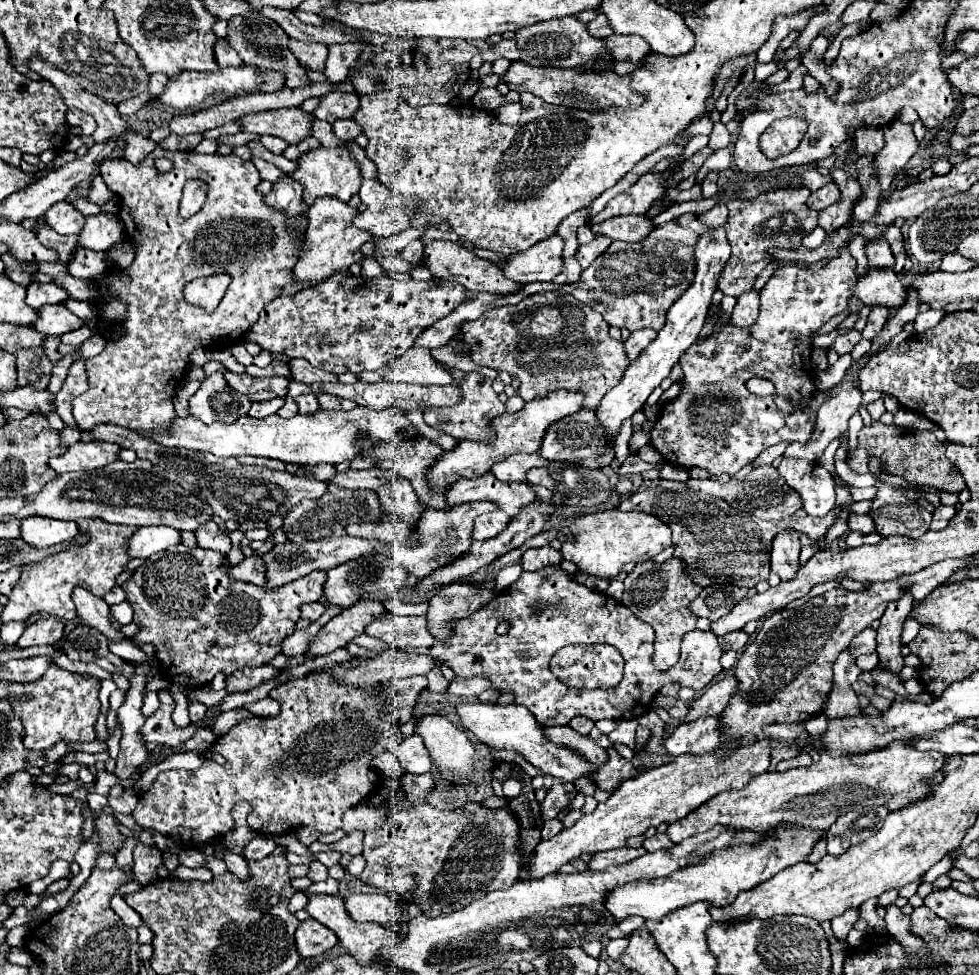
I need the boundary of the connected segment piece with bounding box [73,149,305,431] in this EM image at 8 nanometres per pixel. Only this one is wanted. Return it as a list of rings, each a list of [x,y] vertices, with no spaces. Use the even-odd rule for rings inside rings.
[[[155,149],[151,155],[145,157],[145,161],[143,161],[139,167],[131,165],[131,163],[125,161],[125,159],[105,159],[105,161],[101,163],[101,177],[103,177],[103,181],[107,183],[107,187],[109,187],[113,193],[117,193],[119,199],[121,199],[119,217],[125,221],[125,235],[127,235],[127,239],[129,239],[129,241],[133,243],[133,247],[135,247],[135,261],[133,261],[133,265],[129,265],[129,267],[125,267],[125,269],[109,267],[103,275],[99,275],[99,277],[95,277],[95,279],[89,279],[89,283],[93,285],[91,289],[97,291],[99,303],[103,303],[103,305],[99,305],[99,307],[105,307],[109,301],[121,301],[121,303],[127,307],[125,321],[119,323],[121,327],[125,327],[125,333],[119,335],[115,341],[107,341],[105,349],[103,349],[99,355],[95,355],[95,357],[91,357],[91,359],[85,361],[85,363],[87,363],[85,369],[87,369],[87,377],[89,377],[89,391],[83,393],[83,395],[77,395],[77,397],[73,399],[73,415],[75,415],[75,421],[79,423],[79,427],[81,427],[83,431],[87,431],[89,427],[93,427],[93,425],[97,425],[97,423],[113,423],[113,425],[119,425],[119,427],[141,429],[141,431],[165,431],[165,429],[171,425],[171,421],[175,419],[173,393],[175,393],[175,389],[185,381],[185,373],[187,373],[187,363],[189,363],[191,351],[193,351],[193,349],[199,349],[199,347],[201,347],[201,349],[219,349],[219,347],[221,347],[221,349],[227,349],[227,347],[231,347],[231,345],[243,341],[245,331],[249,331],[249,327],[253,327],[253,323],[255,323],[257,317],[259,317],[259,311],[261,311],[269,301],[277,299],[277,297],[281,295],[281,289],[283,289],[289,281],[293,281],[293,267],[295,267],[295,263],[297,263],[297,255],[299,255],[299,251],[301,251],[301,243],[305,243],[305,241],[303,241],[303,239],[305,239],[305,233],[297,231],[295,227],[293,227],[293,231],[289,231],[289,219],[285,219],[285,215],[281,215],[281,211],[273,211],[271,207],[265,207],[265,195],[261,195],[261,193],[257,191],[257,185],[259,185],[259,181],[261,181],[261,179],[259,179],[257,167],[253,165],[253,161],[245,161],[245,159],[241,159],[241,157],[233,155],[233,153],[231,153],[231,155],[217,155],[217,153],[213,153],[213,155],[201,155],[201,153],[195,153],[195,151],[167,151],[167,149]],[[157,157],[169,157],[169,159],[173,157],[173,159],[171,159],[171,161],[173,161],[173,169],[167,171],[167,173],[157,171],[157,167],[155,167],[155,159],[157,159]],[[193,177],[207,181],[207,185],[209,185],[207,199],[205,199],[205,203],[203,203],[203,207],[201,207],[199,213],[195,213],[195,215],[189,217],[189,219],[181,219],[179,213],[177,213],[179,201],[181,201],[181,189],[183,189],[183,183],[185,183],[187,179],[193,179]],[[217,273],[227,273],[227,275],[231,275],[231,285],[229,285],[229,289],[227,289],[223,301],[221,301],[219,307],[215,309],[215,313],[209,315],[209,313],[205,313],[205,311],[199,309],[199,307],[179,305],[179,303],[183,303],[183,287],[185,287],[185,283],[193,281],[195,277],[217,275]]]

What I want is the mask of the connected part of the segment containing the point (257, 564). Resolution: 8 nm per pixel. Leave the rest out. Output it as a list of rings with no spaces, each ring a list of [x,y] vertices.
[[[247,557],[241,565],[231,567],[231,577],[253,583],[253,585],[265,585],[265,563],[261,563],[261,557]]]

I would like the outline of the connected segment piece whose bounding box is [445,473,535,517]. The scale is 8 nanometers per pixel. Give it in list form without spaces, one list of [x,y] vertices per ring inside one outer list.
[[[485,473],[477,479],[459,479],[453,483],[445,493],[445,501],[451,507],[469,501],[493,501],[507,515],[515,517],[521,505],[535,501],[535,493],[527,483],[505,483]]]

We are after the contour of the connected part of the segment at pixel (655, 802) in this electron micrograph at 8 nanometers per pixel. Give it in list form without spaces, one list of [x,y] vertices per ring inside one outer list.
[[[769,723],[769,727],[765,727],[763,739],[753,739],[753,735],[745,735],[745,739],[741,739],[741,743],[733,747],[733,751],[725,751],[721,759],[717,759],[713,751],[705,755],[679,755],[667,765],[649,769],[635,779],[623,781],[605,803],[597,805],[593,815],[583,815],[573,827],[563,829],[547,841],[541,841],[535,847],[529,863],[519,869],[517,881],[541,879],[543,875],[557,873],[565,863],[581,857],[583,853],[595,855],[599,851],[621,849],[627,845],[629,837],[643,835],[649,827],[659,827],[661,823],[671,823],[685,817],[689,811],[697,809],[719,791],[741,789],[751,775],[759,775],[769,769],[769,743],[797,743],[801,735],[807,735],[803,723]]]

